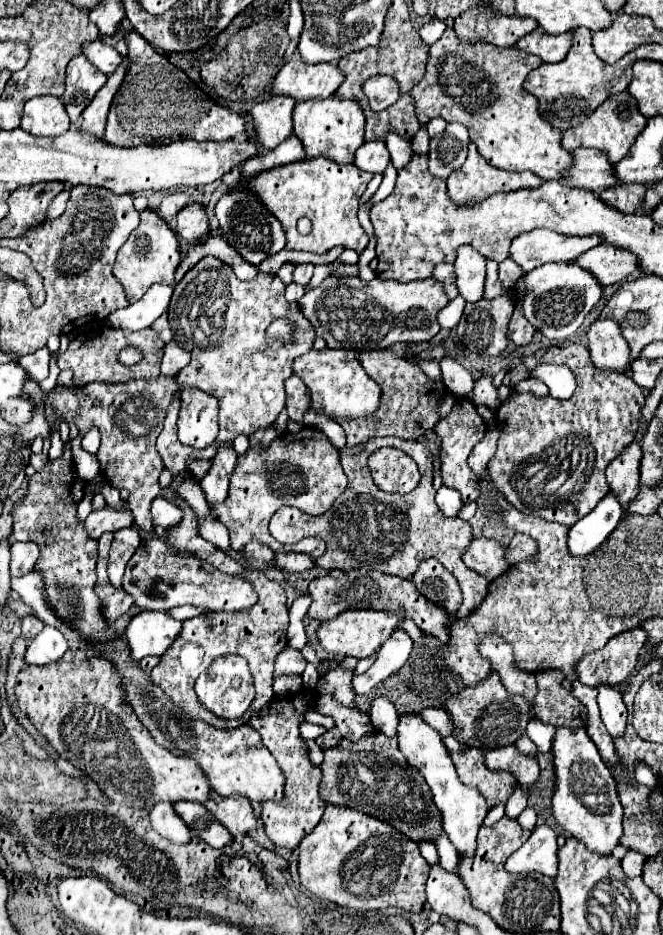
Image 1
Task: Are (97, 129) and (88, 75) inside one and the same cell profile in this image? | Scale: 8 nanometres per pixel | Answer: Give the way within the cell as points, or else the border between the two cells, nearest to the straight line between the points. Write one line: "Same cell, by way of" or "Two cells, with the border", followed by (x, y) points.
Two cells, with the border (82, 115), (83, 111), (91, 104), (91, 101), (93, 101), (95, 95), (99, 92), (99, 89), (102, 89), (105, 86), (108, 76)

